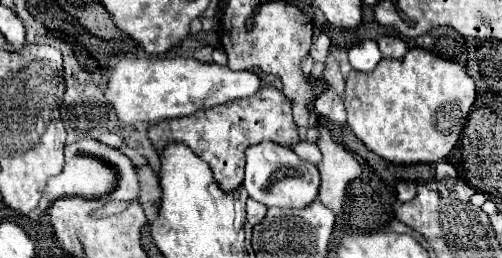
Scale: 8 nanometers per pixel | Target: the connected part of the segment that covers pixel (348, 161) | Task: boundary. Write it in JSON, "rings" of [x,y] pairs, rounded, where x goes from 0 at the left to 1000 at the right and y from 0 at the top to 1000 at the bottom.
{"rings":[[[633,488],[633,512],[633,566],[641,581],[641,628],[633,636],[641,682],[633,775],[669,837],[677,837],[689,729],[709,690],[709,674],[717,674],[717,636],[697,589],[661,543],[649,488]]]}

